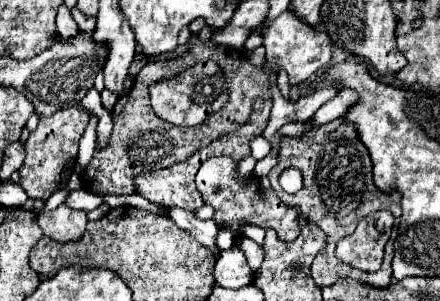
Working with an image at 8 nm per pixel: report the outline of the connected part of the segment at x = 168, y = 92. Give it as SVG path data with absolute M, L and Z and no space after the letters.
M212 60L208 62L198 62L194 66L190 66L188 70L182 70L180 74L172 76L172 78L164 78L164 80L158 80L154 84L150 84L148 92L150 92L150 100L152 100L152 108L156 112L156 116L160 116L162 120L166 122L172 122L172 124L178 124L178 126L196 126L196 124L202 124L208 114L212 112L218 112L218 108L222 108L222 104L228 100L228 92L222 92L212 104L194 104L192 102L192 92L194 88L206 80L206 78L212 78L214 74L218 72L218 64Z

